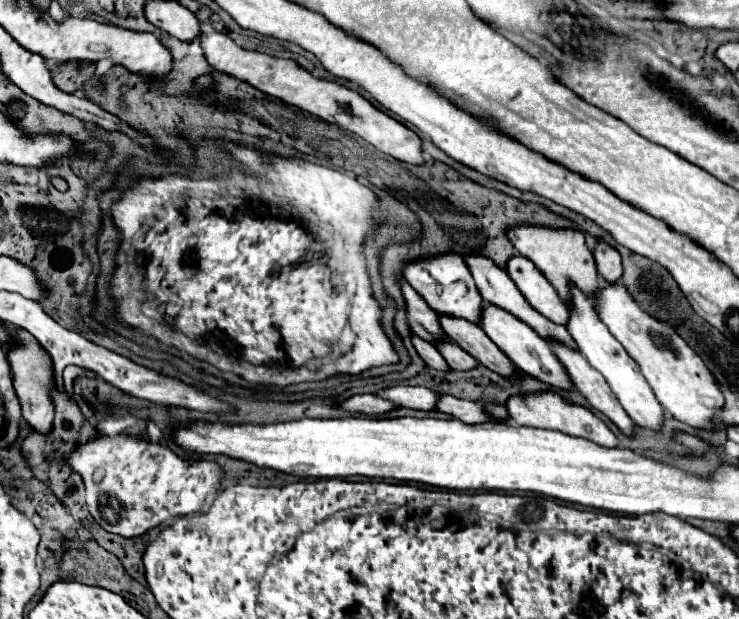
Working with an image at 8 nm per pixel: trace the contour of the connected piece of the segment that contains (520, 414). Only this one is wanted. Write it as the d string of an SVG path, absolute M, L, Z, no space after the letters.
M545 390L545 392L533 392L533 394L515 394L507 400L507 410L509 410L509 416L515 424L521 424L521 426L533 426L533 428L547 428L547 430L559 430L559 432L565 432L569 436L581 436L581 438L587 438L587 440L593 440L601 446L607 446L607 448L613 448L617 446L617 438L615 434L607 428L607 424L597 418L597 414L585 406L579 406L579 404L571 404L567 402L559 392L555 390Z

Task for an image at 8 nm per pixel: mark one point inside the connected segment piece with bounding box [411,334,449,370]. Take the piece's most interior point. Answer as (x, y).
(428, 352)

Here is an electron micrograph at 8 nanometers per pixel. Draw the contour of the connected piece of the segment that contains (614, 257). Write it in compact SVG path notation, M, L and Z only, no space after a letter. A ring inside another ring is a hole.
M597 240L595 248L593 248L593 256L595 256L599 276L603 280L607 280L607 282L621 280L621 256L613 246L609 246L603 240Z

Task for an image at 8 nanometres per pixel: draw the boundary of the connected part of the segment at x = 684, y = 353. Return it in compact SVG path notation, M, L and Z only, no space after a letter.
M607 284L605 288L599 288L599 292L593 296L593 306L609 332L639 364L641 374L653 388L661 406L679 422L685 422L693 428L715 428L713 418L715 410L723 406L723 396L715 386L713 374L705 368L701 356L697 356L697 352L689 348L685 340L677 336L677 332L671 332L667 324L661 324L643 312L621 284Z

